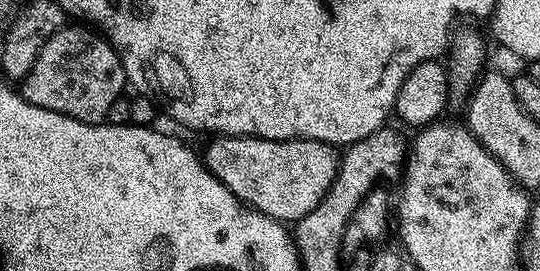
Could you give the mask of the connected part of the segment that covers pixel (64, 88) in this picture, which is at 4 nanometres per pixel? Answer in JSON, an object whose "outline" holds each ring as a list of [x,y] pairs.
{"outline":[[[86,25],[62,27],[40,49],[32,69],[20,83],[20,94],[40,109],[55,111],[81,123],[105,120],[112,101],[123,98],[126,74],[114,47],[97,30]]]}

